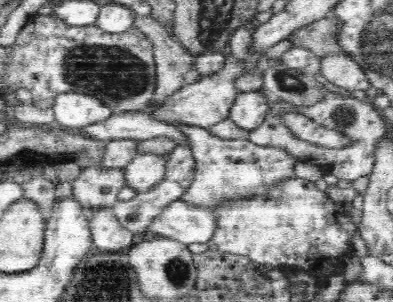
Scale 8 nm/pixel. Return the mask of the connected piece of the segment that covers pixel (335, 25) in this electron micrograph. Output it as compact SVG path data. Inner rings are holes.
M326 16L298 28L286 39L291 40L292 46L307 48L322 58L342 51L338 42L340 27L341 21L335 16Z

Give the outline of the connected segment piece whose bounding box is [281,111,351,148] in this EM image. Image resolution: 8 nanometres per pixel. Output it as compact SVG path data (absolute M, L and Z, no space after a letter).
M289 111L282 114L281 122L300 140L306 140L306 142L311 142L318 146L342 148L351 143L349 138L342 136L336 131L323 128L318 123L310 120L310 118L306 118L304 114Z

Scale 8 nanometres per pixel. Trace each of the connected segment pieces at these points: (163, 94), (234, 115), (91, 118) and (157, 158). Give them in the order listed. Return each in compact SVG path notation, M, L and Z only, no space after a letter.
M136 15L133 26L144 32L154 45L157 87L152 95L152 104L159 104L186 84L184 76L195 68L195 57L172 38L167 27L151 16Z
M262 91L239 93L230 108L229 120L248 132L255 130L263 123L272 102Z
M67 92L56 96L53 111L57 127L86 128L107 121L114 113L98 97Z
M138 153L124 168L125 185L146 193L164 180L167 156Z

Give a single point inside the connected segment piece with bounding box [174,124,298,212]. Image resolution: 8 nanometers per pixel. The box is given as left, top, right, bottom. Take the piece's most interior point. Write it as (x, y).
(224, 170)

